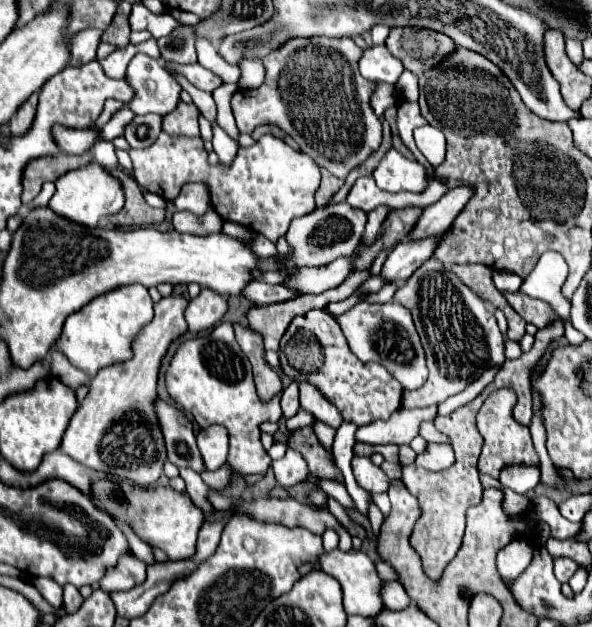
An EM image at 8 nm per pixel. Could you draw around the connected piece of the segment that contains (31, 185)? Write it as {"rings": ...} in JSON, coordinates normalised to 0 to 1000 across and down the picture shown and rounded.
{"rings":[[[155,241],[142,247],[105,247],[105,250],[68,250],[64,257],[51,257],[44,266],[44,282],[41,282],[41,308],[37,308],[37,324],[47,327],[64,308],[71,292],[78,289],[95,289],[101,279],[145,266],[159,257]]]}

